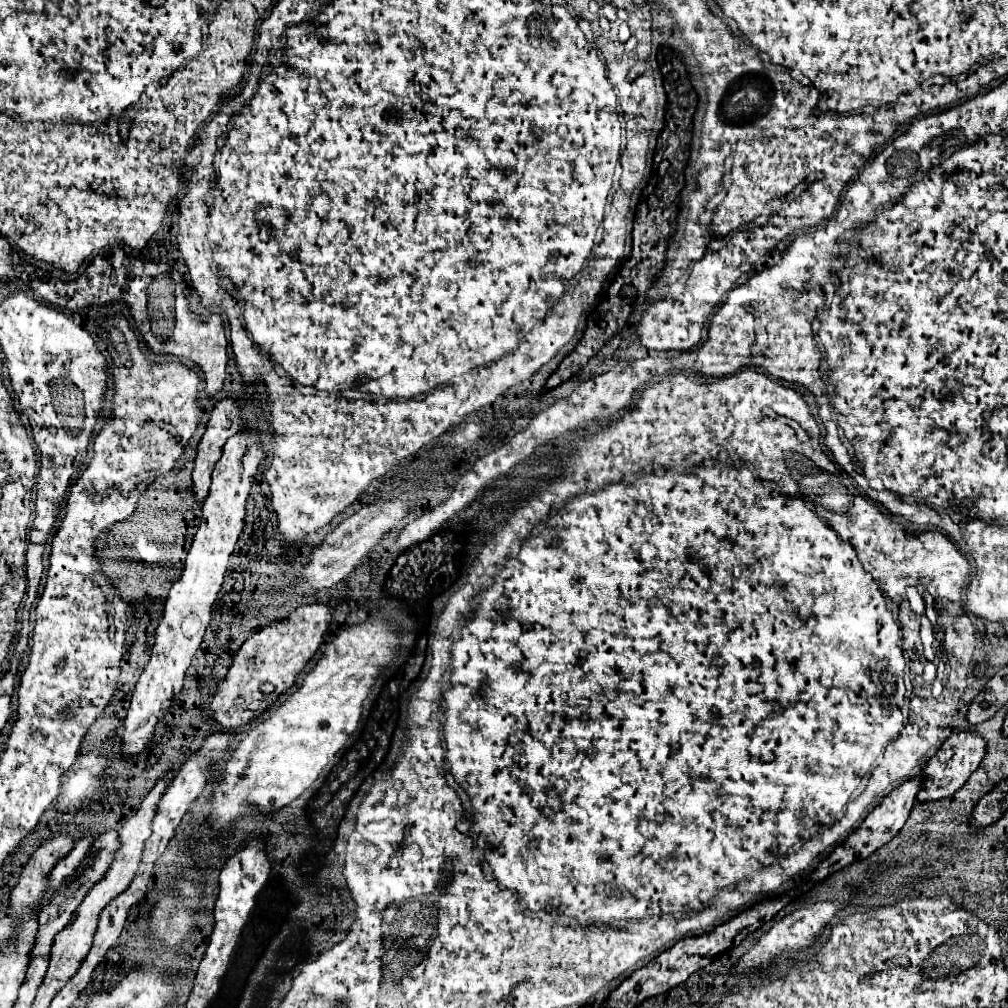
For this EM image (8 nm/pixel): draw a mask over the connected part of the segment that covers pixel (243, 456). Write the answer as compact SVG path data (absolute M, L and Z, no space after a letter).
M243 430L233 438L229 438L223 448L221 460L213 470L211 492L201 506L203 516L197 534L193 538L193 546L185 558L183 574L179 580L173 582L169 590L163 608L163 618L157 626L155 644L151 648L151 660L145 666L143 674L139 676L131 696L131 706L125 718L125 734L123 734L123 752L127 754L143 752L149 746L155 724L169 712L175 692L181 692L185 672L209 626L213 602L221 590L229 556L233 554L233 548L243 530L245 500L249 498L253 476L259 464L265 460L263 450L259 450L259 438L261 434L249 430Z

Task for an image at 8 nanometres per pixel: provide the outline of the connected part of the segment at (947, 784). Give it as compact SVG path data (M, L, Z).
M959 732L951 734L939 748L935 756L923 766L923 788L917 792L917 802L933 802L933 800L943 800L947 796L953 796L965 782L967 778L975 772L975 768L981 764L985 756L985 740L971 734L971 732Z

